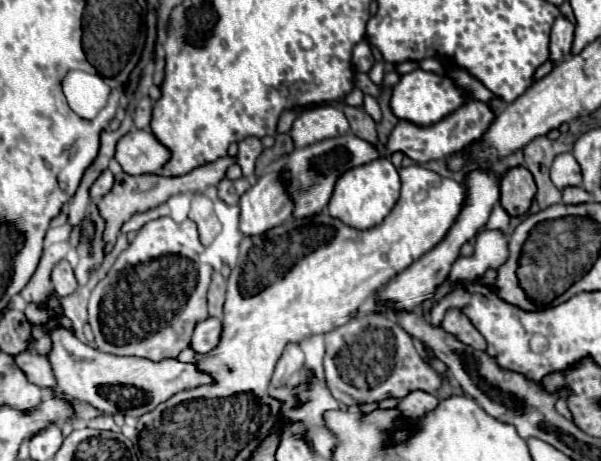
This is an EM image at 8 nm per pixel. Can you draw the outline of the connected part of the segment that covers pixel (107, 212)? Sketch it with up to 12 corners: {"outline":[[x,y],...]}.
{"outline":[[234,156],[184,176],[126,172],[98,202],[106,252],[134,212],[218,184]]}

